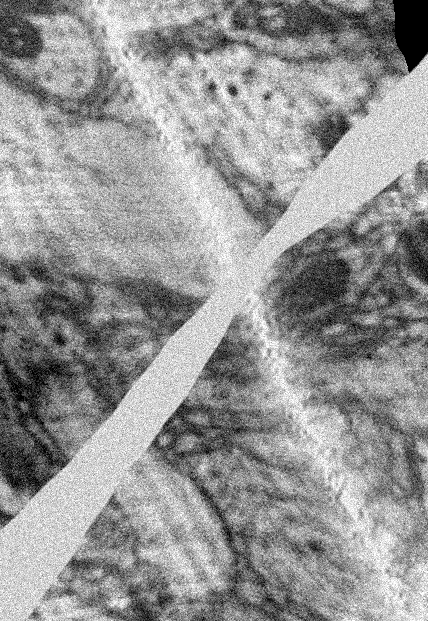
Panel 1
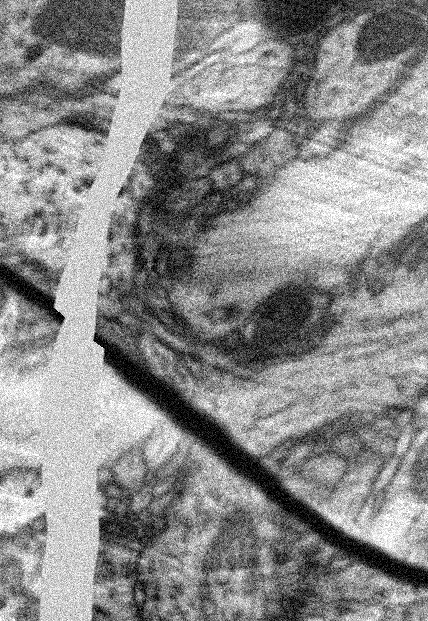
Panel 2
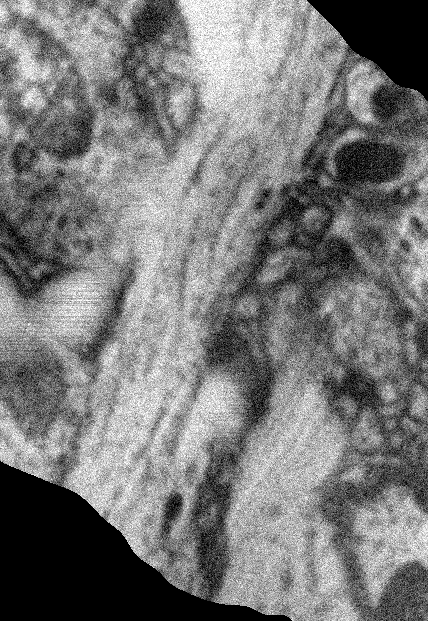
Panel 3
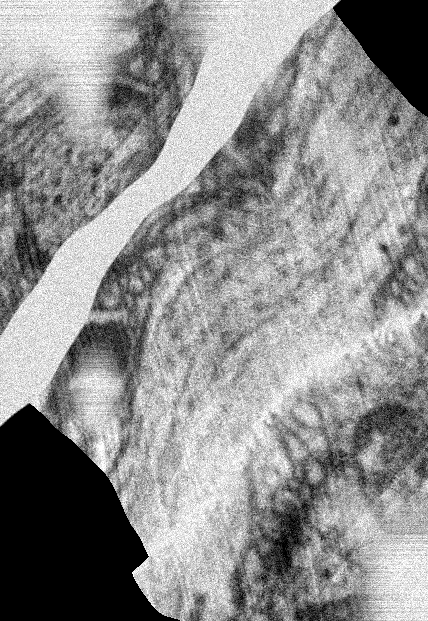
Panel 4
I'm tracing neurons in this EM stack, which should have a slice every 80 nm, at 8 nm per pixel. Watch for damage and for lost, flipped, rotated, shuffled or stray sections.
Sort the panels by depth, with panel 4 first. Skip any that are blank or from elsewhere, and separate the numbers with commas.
4, 3, 2, 1

